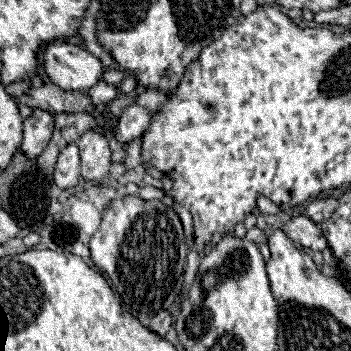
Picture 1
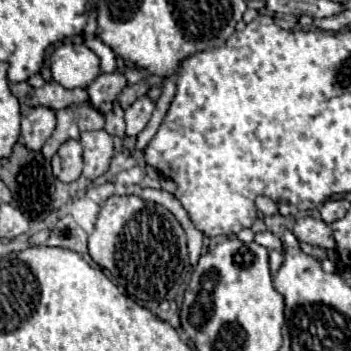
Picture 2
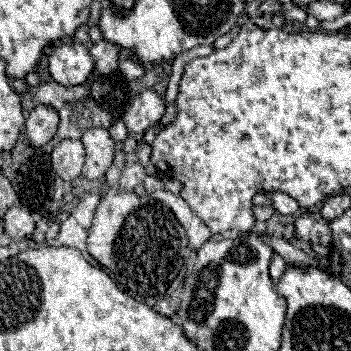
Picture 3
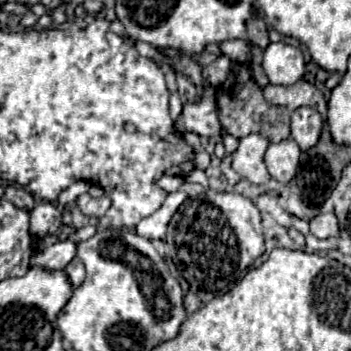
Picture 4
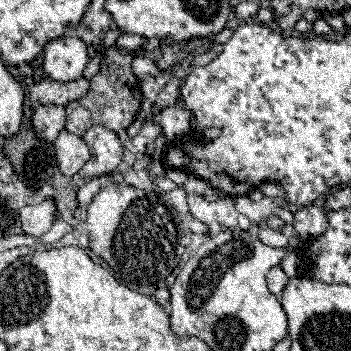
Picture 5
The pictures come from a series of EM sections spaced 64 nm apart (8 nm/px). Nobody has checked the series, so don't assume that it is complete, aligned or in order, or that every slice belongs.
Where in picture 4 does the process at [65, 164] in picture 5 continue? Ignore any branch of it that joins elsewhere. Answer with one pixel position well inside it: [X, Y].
[281, 159]

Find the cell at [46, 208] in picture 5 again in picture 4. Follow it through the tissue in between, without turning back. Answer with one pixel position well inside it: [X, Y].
[325, 226]

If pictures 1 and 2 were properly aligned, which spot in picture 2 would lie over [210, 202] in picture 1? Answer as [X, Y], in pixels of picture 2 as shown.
[209, 208]

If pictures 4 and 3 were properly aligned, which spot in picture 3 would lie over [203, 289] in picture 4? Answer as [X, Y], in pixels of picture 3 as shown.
[152, 288]

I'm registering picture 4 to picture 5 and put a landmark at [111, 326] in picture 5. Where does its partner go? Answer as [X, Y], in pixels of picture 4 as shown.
[245, 327]

